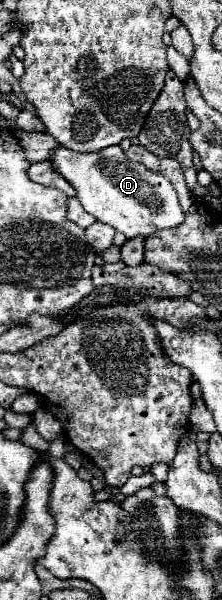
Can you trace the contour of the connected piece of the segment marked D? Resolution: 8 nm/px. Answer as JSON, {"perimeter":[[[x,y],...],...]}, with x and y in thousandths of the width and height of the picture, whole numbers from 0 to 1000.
{"perimeter":[[[257,238],[257,245],[230,248],[230,262],[203,268],[221,268],[230,278],[329,308],[347,332],[392,355],[437,368],[518,378],[581,398],[617,392],[671,395],[707,382],[824,372],[824,352],[779,308],[743,295],[680,288],[653,275],[581,268],[536,242],[428,255],[347,255]]]}

